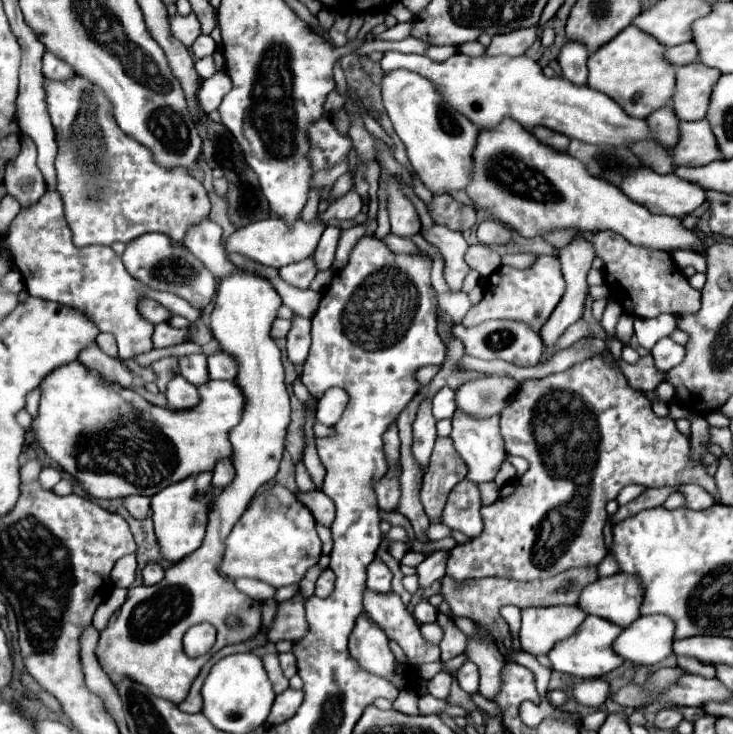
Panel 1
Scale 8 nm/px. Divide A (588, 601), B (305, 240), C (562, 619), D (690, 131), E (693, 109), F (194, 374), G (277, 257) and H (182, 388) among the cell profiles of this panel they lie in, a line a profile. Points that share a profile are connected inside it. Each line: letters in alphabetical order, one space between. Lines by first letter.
A
B G
C
D
E
F
H

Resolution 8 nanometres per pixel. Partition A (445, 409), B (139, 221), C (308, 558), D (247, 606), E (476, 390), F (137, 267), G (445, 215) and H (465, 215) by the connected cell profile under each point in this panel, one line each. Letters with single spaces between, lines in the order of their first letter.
A
B
C
D
E
F
G H

